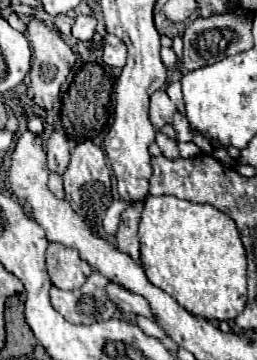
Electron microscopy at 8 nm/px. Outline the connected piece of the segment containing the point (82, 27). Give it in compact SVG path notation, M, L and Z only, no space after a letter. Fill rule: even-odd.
M78 16L76 18L76 24L72 26L72 36L78 38L78 40L90 40L92 34L96 30L96 18L94 16Z

